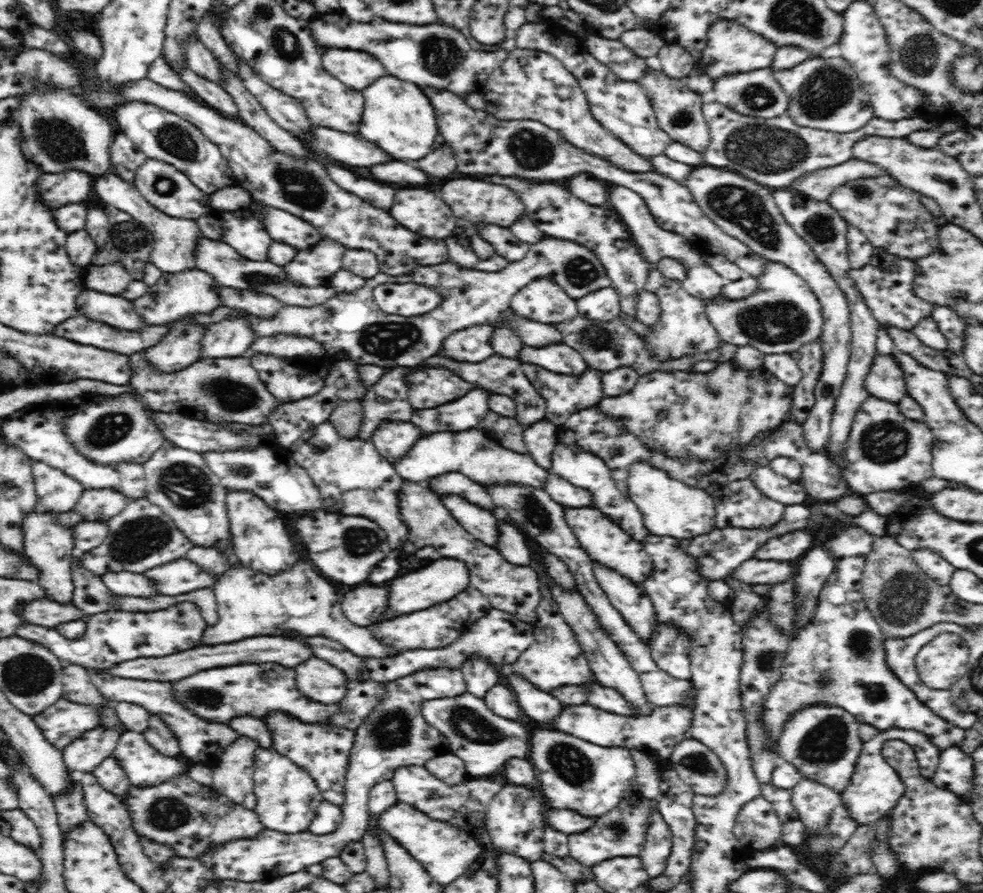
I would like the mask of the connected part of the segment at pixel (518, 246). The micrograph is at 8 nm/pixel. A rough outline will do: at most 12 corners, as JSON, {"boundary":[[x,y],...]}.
{"boundary":[[480,223],[479,238],[510,263],[522,260],[531,244],[509,228]]}

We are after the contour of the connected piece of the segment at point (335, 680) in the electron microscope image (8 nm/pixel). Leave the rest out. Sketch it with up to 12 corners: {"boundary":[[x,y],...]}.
{"boundary":[[314,656],[293,668],[302,696],[340,702],[343,670]]}

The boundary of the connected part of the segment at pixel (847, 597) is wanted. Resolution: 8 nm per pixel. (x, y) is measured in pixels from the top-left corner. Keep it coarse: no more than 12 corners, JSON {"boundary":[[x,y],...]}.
{"boundary":[[848,526],[813,619],[788,645],[761,722],[846,708],[940,750],[962,728],[928,710],[886,663],[860,581],[875,538]]}

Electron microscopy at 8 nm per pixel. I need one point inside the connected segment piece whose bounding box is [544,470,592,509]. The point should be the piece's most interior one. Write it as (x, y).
(563, 492)

